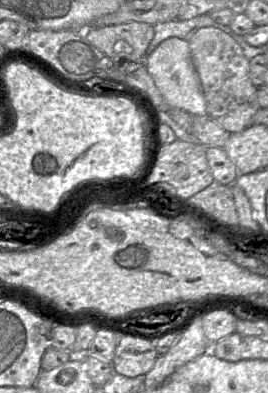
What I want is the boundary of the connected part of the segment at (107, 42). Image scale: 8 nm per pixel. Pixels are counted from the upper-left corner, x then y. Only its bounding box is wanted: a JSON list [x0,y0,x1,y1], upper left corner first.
[84,22,154,61]

